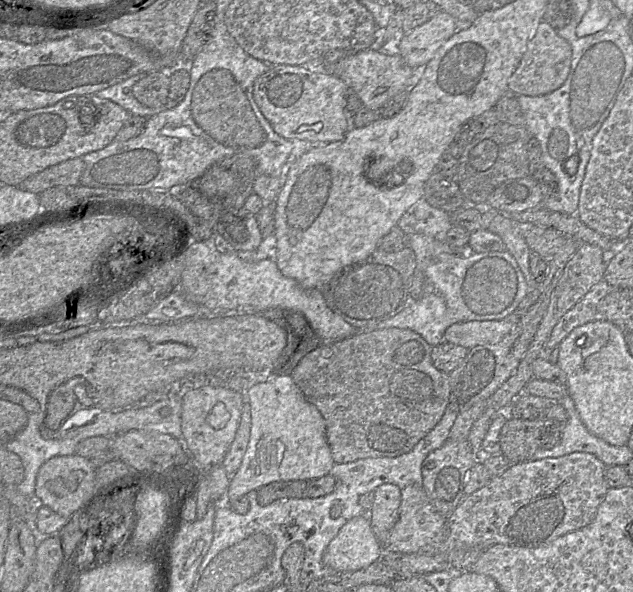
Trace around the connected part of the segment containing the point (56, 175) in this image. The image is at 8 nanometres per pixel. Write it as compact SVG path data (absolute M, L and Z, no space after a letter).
M82 157L74 158L30 176L17 187L37 195L51 187L75 187L80 185L84 169Z

